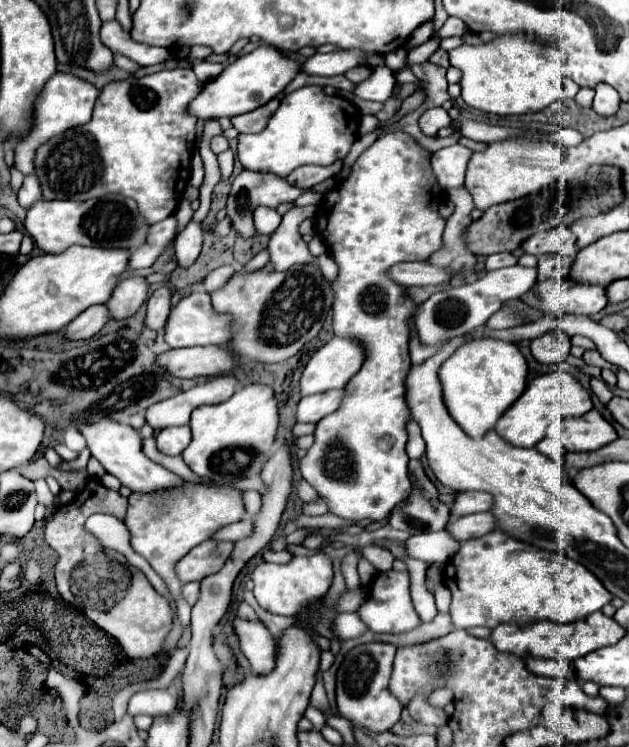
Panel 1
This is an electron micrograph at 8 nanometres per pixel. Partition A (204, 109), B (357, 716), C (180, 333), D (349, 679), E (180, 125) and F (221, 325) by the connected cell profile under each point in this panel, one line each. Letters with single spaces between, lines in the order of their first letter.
A
B D
C F
E

